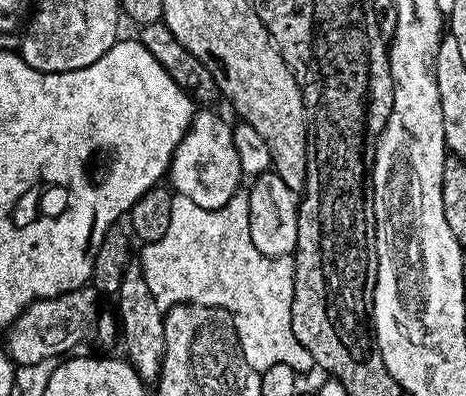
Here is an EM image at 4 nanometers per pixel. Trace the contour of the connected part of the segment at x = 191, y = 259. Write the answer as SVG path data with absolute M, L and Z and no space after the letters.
M237 195L229 199L220 209L207 209L206 207L198 207L198 203L194 203L194 199L173 196L172 206L170 207L170 228L166 231L166 235L162 235L162 239L157 241L149 241L143 246L144 249L139 250L138 264L140 270L144 272L146 279L146 287L150 287L150 295L154 295L154 299L160 305L161 310L167 311L173 305L182 305L191 303L194 305L210 305L214 309L227 309L232 314L236 323L236 334L240 340L240 350L244 353L244 362L251 369L256 370L257 374L262 374L274 364L286 364L294 369L297 374L303 375L308 368L313 368L314 362L310 351L306 351L306 347L302 347L302 343L298 343L298 339L292 330L292 300L294 299L294 271L296 270L296 262L291 256L286 257L267 257L262 255L262 251L258 251L258 247L254 247L254 243L250 239L250 219L248 218L248 199L247 196Z

